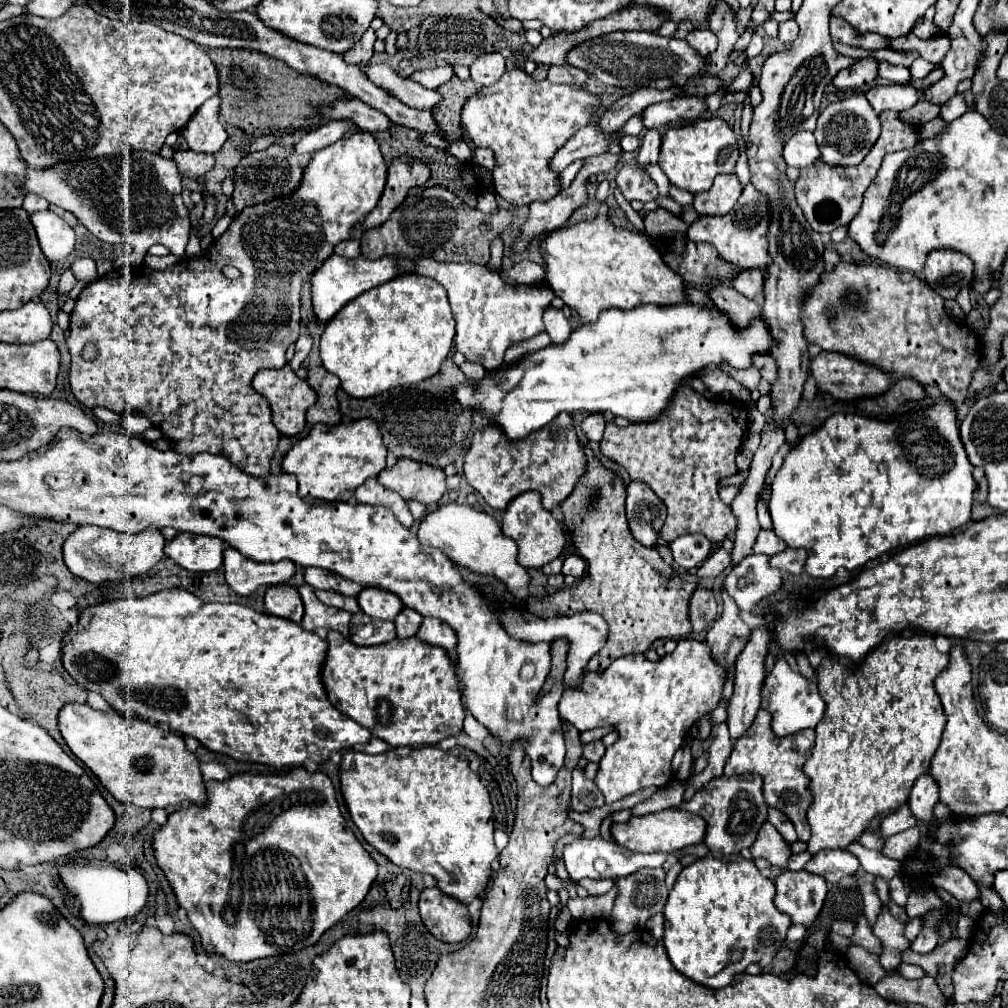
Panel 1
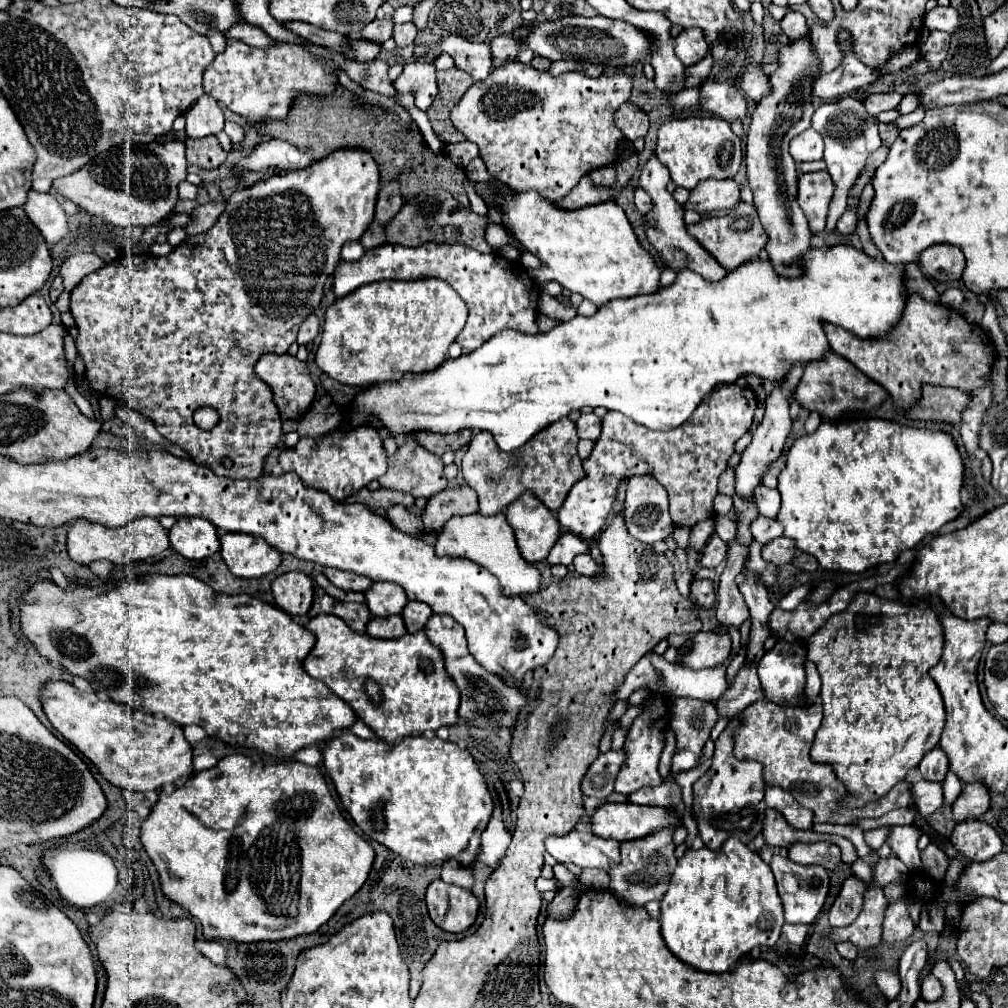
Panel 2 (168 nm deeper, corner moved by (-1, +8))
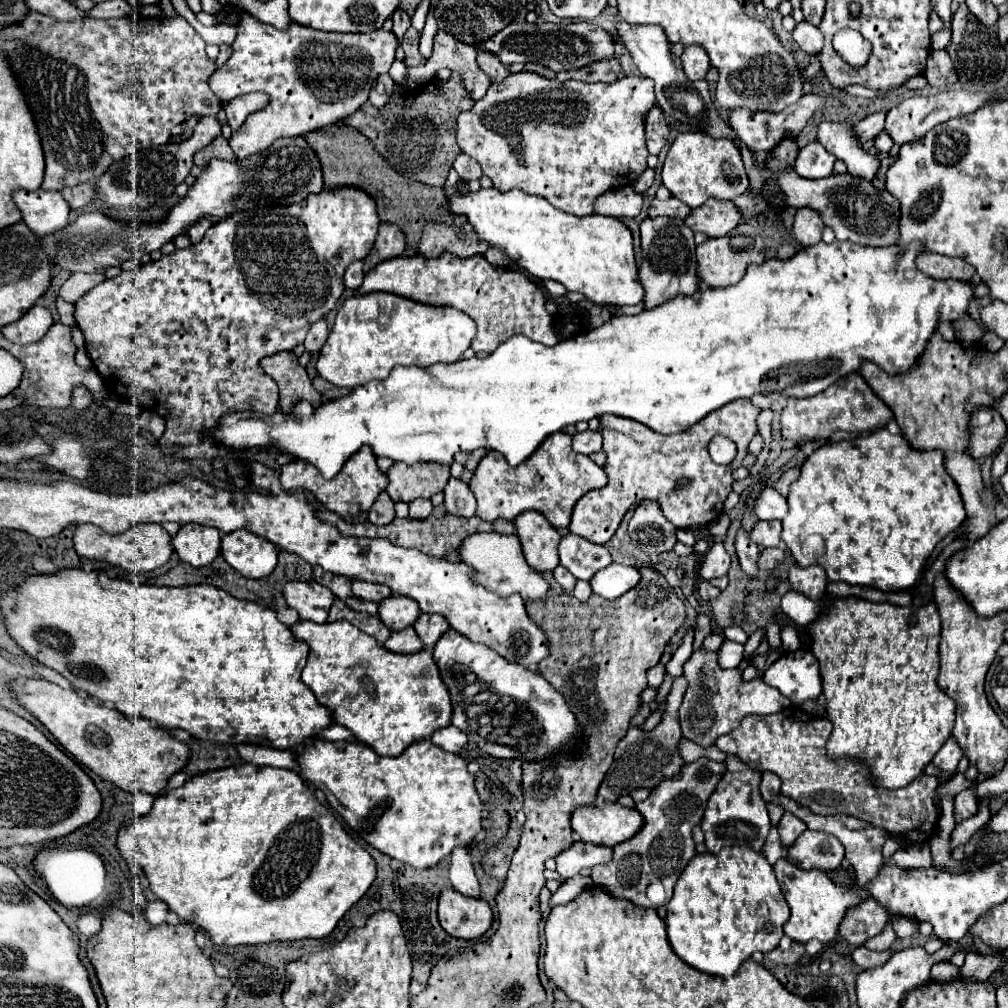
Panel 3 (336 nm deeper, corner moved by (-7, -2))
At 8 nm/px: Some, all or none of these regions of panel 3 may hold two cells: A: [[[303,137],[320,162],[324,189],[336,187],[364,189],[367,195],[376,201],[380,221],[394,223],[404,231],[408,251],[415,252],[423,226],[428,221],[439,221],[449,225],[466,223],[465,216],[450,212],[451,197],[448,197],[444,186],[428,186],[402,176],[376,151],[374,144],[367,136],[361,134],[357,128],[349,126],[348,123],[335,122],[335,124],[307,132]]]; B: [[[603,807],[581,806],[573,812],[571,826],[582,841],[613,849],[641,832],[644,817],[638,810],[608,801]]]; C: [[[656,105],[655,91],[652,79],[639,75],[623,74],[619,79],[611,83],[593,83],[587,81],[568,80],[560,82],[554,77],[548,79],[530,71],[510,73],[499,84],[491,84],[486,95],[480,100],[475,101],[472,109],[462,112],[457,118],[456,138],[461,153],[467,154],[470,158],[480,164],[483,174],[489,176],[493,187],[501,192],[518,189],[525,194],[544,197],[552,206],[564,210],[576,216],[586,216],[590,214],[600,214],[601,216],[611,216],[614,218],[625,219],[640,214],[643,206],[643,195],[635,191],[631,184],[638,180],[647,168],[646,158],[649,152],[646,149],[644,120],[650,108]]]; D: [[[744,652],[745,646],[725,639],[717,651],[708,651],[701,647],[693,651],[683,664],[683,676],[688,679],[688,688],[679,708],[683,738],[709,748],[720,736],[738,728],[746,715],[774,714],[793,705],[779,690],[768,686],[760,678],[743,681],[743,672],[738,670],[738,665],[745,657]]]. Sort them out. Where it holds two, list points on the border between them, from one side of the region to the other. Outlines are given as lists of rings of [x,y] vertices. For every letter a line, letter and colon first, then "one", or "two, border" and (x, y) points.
A: one
B: one
C: two, border (630, 185), (608, 189), (601, 193), (593, 202), (594, 212)
D: two, border (717, 651), (716, 664), (720, 668), (737, 667)

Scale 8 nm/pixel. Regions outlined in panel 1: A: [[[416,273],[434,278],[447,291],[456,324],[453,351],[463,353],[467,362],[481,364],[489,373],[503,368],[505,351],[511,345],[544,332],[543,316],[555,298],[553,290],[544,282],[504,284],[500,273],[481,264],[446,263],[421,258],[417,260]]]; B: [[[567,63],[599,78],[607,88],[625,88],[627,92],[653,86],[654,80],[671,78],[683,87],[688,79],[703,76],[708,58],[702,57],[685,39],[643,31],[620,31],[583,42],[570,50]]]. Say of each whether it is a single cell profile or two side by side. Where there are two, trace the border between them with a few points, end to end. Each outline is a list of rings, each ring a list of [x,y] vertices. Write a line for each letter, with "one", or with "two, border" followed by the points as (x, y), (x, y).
A: one
B: one

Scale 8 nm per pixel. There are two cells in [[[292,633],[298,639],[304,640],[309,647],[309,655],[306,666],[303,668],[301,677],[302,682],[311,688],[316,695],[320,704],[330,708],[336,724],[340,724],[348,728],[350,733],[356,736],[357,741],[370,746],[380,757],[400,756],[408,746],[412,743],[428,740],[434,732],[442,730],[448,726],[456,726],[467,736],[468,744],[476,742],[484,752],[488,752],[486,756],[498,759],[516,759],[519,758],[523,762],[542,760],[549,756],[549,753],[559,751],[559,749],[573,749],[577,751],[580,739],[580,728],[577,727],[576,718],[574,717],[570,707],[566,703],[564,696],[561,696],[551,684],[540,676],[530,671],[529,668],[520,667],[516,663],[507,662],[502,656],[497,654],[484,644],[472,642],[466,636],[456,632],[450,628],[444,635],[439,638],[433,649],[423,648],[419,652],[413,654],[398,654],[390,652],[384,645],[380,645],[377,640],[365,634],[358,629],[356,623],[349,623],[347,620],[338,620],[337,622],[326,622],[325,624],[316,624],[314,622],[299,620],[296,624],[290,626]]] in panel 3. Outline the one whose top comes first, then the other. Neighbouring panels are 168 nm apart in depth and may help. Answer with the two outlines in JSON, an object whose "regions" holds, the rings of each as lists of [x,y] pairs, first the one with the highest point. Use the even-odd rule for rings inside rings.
{"regions":[[[[300,619],[296,624],[294,623],[292,626],[290,626],[290,630],[292,630],[292,633],[296,635],[298,639],[304,640],[309,647],[308,661],[301,673],[302,682],[304,682],[308,688],[311,688],[318,701],[320,701],[320,704],[323,704],[323,706],[326,706],[326,708],[330,708],[330,710],[332,710],[336,724],[340,724],[348,728],[350,733],[356,736],[357,741],[370,746],[370,748],[376,751],[378,756],[400,756],[400,754],[402,754],[402,752],[404,752],[404,750],[406,750],[410,744],[428,740],[432,737],[434,732],[451,726],[453,707],[450,693],[448,693],[448,687],[445,686],[444,681],[442,681],[442,677],[440,677],[439,668],[434,661],[433,651],[431,649],[426,649],[425,647],[419,652],[413,652],[413,654],[398,654],[390,652],[384,648],[384,645],[380,645],[377,640],[372,638],[372,636],[361,632],[356,623],[349,623],[347,620],[338,620],[337,622],[327,621],[325,624],[316,624],[314,622]]],[[[452,628],[444,632],[432,651],[440,677],[450,693],[453,707],[451,725],[465,733],[468,744],[476,742],[484,752],[488,752],[486,754],[488,757],[519,758],[523,762],[542,760],[549,756],[549,753],[558,752],[559,749],[577,751],[581,734],[576,718],[564,696],[561,696],[539,673],[532,673],[529,668],[507,662],[486,645],[472,642]]]]}

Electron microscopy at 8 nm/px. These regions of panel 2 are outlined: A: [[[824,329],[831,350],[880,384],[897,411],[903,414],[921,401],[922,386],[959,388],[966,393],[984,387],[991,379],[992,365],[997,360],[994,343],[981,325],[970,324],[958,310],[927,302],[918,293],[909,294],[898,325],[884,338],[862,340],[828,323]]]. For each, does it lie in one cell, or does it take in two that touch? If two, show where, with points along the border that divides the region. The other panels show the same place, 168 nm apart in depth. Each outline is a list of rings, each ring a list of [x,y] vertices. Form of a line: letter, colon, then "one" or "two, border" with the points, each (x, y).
A: one

